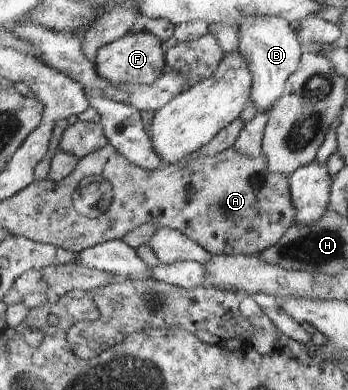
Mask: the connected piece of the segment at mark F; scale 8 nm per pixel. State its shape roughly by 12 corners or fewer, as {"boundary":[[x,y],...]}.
{"boundary":[[129,32],[99,50],[113,85],[154,85],[169,69],[163,40]]}

